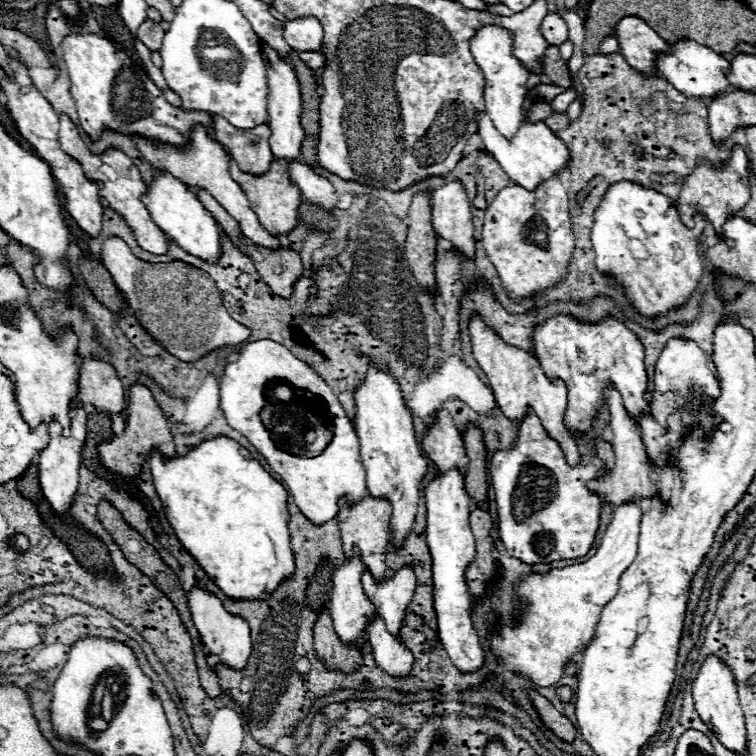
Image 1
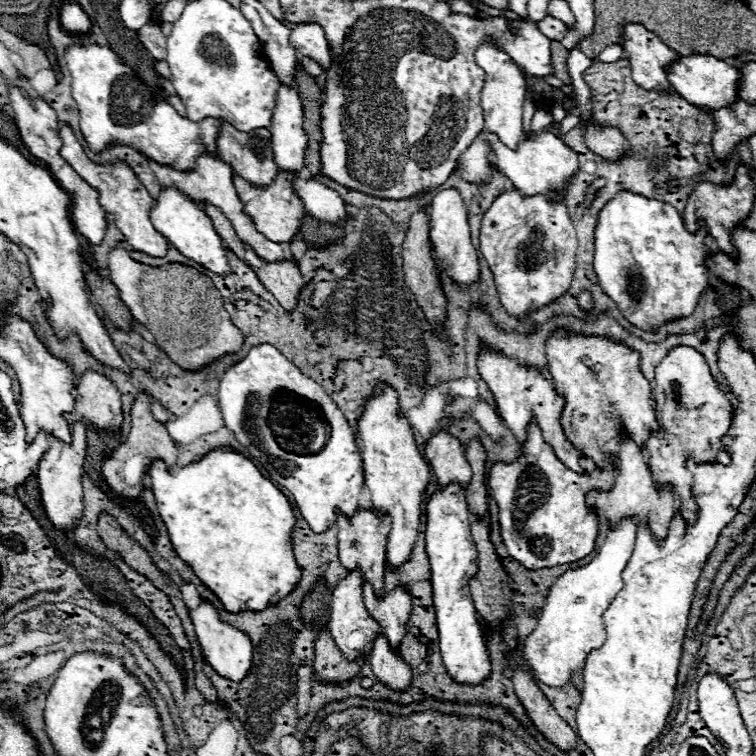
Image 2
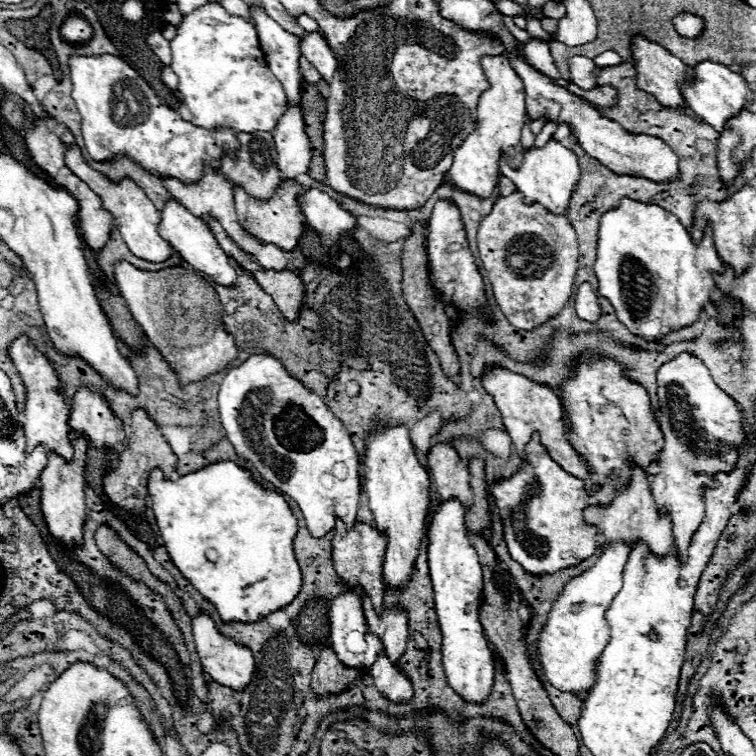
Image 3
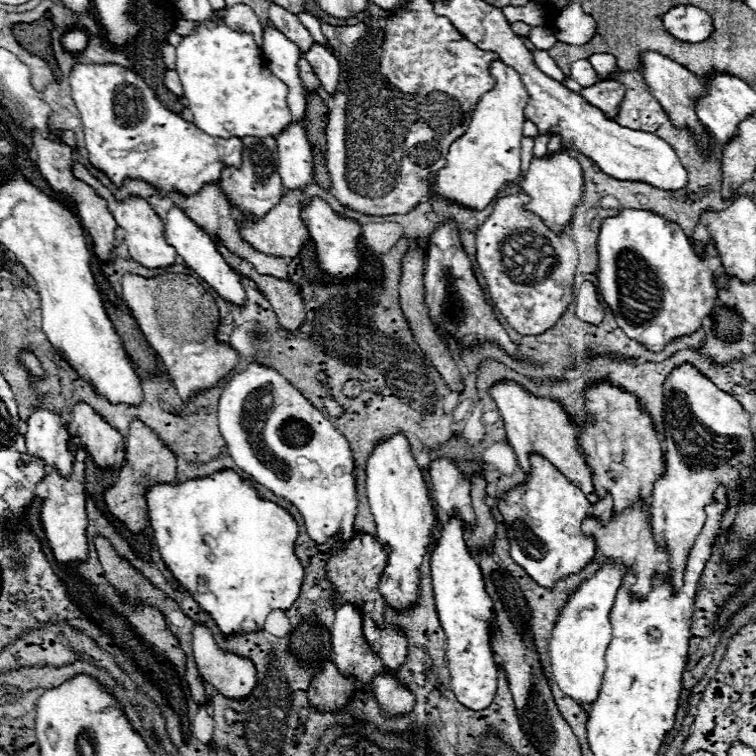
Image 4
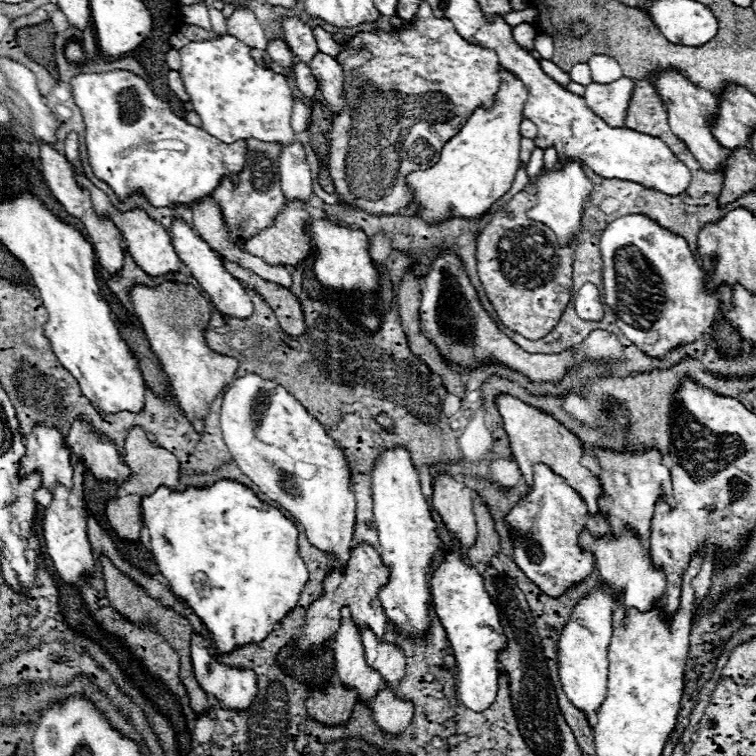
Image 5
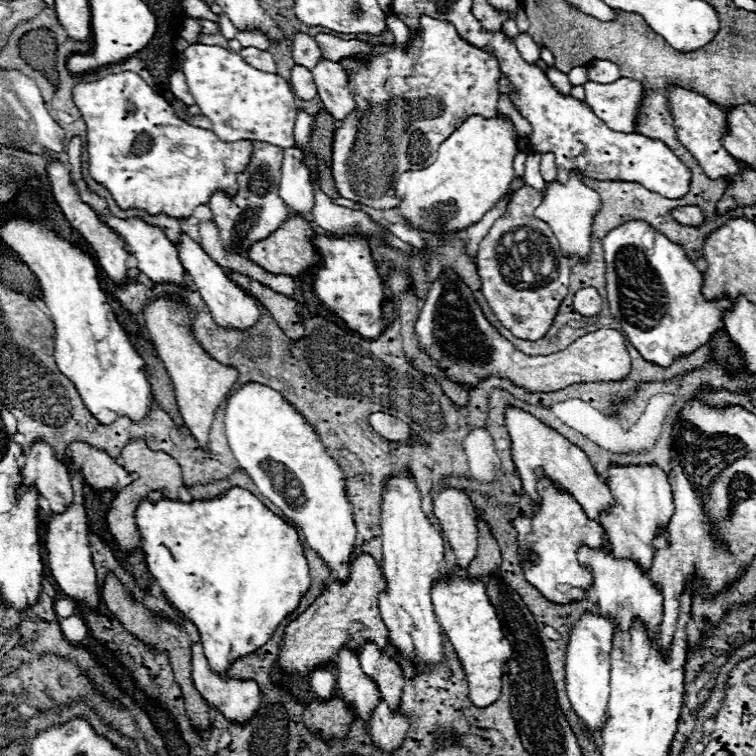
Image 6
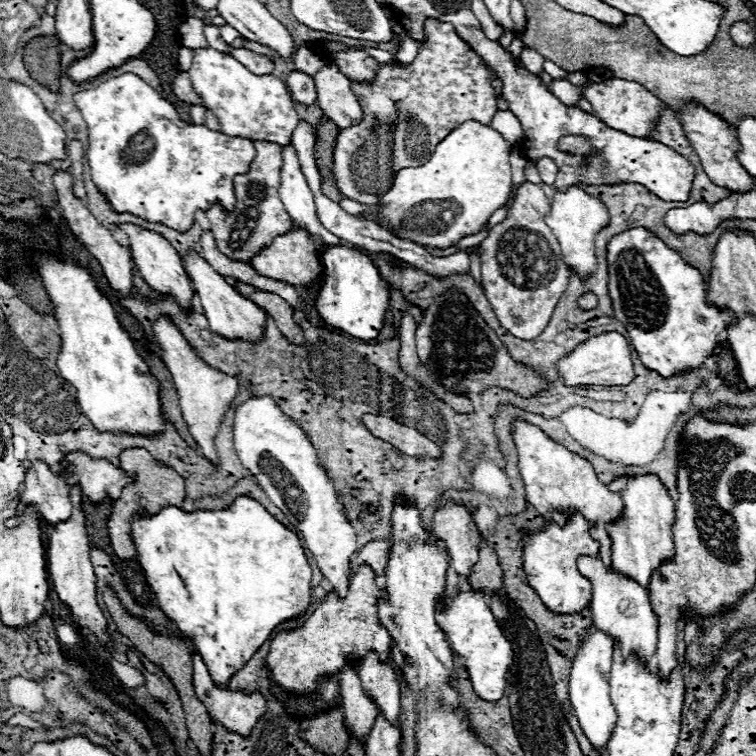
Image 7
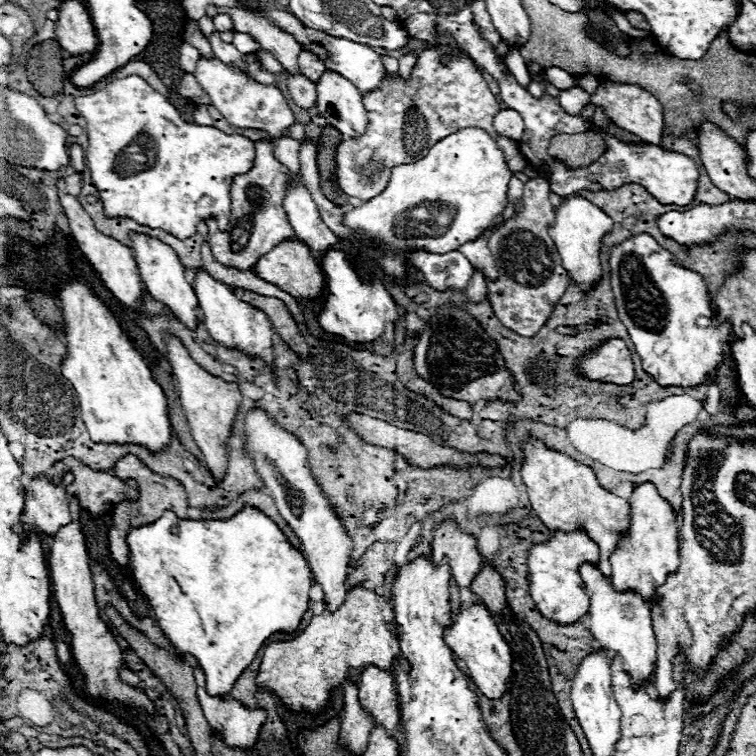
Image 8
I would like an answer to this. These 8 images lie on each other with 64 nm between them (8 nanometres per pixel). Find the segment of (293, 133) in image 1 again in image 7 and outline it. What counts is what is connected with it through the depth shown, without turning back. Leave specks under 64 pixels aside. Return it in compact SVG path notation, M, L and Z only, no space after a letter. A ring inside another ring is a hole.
M292 144L282 148L282 184L280 184L280 198L282 204L294 222L296 228L304 228L310 232L312 238L316 238L320 244L338 244L340 238L328 232L322 222L316 216L314 198L306 184L306 178L302 174L298 154Z

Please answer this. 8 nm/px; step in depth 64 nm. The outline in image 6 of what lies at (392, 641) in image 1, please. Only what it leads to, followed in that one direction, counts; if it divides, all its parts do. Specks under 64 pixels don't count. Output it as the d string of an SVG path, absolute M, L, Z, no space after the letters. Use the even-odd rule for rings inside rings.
M380 702L368 726L372 744L384 752L394 752L400 748L410 724L406 716L402 716L400 712L390 712L386 702Z

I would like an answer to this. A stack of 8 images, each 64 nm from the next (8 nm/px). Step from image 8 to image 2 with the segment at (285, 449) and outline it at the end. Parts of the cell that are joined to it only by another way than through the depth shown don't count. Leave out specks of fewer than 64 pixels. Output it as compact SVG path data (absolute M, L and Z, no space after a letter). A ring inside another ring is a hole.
M262 344L252 348L242 362L234 364L230 370L224 372L218 388L218 408L222 412L224 426L234 432L236 440L246 450L246 454L260 464L260 468L274 484L278 484L294 498L312 532L326 532L326 528L330 528L336 522L338 512L342 512L348 518L354 516L354 512L358 510L360 494L364 490L362 458L358 452L354 432L348 426L342 412L330 400L330 396L322 390L322 386L306 378L274 346ZM290 394L312 400L312 406L320 414L322 422L330 426L328 440L324 448L316 454L298 456L282 450L274 438L274 432L268 426L272 402L280 396Z

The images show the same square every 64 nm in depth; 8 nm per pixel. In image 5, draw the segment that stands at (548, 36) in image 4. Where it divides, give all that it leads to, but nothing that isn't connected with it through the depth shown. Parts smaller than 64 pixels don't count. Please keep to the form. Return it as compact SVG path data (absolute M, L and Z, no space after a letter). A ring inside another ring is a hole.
M536 36L534 48L540 54L540 58L546 58L546 60L550 60L554 54L554 44L552 44L552 38L548 36Z

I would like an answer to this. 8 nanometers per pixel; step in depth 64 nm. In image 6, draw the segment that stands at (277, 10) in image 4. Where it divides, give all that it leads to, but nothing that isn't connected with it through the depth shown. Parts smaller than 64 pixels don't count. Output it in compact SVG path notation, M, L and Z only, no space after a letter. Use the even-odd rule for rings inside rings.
M296 34L294 36L292 54L294 54L294 62L298 66L308 68L308 70L312 70L314 64L318 64L318 60L322 60L322 50L318 48L316 40L306 36L306 34Z

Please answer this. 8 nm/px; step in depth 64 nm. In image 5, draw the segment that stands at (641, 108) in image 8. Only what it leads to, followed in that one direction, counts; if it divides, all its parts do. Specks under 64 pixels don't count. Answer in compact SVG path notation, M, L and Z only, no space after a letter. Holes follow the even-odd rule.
M622 77L610 84L592 82L585 88L586 104L602 116L606 124L612 128L624 128L628 102L634 92L634 80Z

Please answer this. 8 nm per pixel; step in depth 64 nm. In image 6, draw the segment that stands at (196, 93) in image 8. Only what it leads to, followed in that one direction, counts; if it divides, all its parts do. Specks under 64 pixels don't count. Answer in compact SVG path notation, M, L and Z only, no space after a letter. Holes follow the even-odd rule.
M176 70L176 72L170 76L170 90L172 90L172 94L174 94L178 100L182 100L182 102L186 102L186 104L194 104L194 98L192 98L192 94L190 94L190 90L188 90L186 76L184 76L182 70Z

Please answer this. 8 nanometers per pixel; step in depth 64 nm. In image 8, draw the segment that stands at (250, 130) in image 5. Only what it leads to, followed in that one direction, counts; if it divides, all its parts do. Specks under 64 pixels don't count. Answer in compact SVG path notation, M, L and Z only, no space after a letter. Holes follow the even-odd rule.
M200 58L194 78L198 84L208 92L212 106L232 124L238 128L258 128L266 130L270 138L280 138L282 132L294 122L294 114L288 106L288 100L284 94L274 86L264 86L258 82L248 80L244 74L234 72L234 68L228 68L220 60L206 60Z

